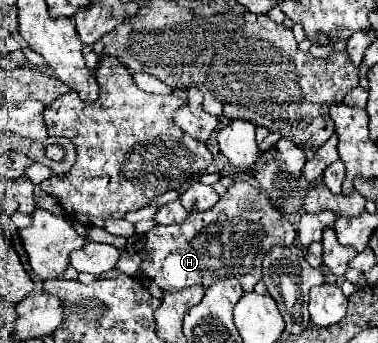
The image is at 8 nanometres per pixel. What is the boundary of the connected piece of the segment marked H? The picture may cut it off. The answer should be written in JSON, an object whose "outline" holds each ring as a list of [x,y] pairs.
{"outline":[[[249,181],[233,183],[217,201],[217,205],[205,213],[193,211],[187,221],[177,225],[157,225],[147,233],[145,251],[149,253],[141,265],[141,271],[153,279],[163,291],[181,291],[195,283],[209,287],[217,277],[239,277],[245,291],[253,291],[253,285],[261,281],[261,261],[265,253],[277,245],[293,245],[297,233],[291,221],[271,205],[261,187],[253,187]]]}

